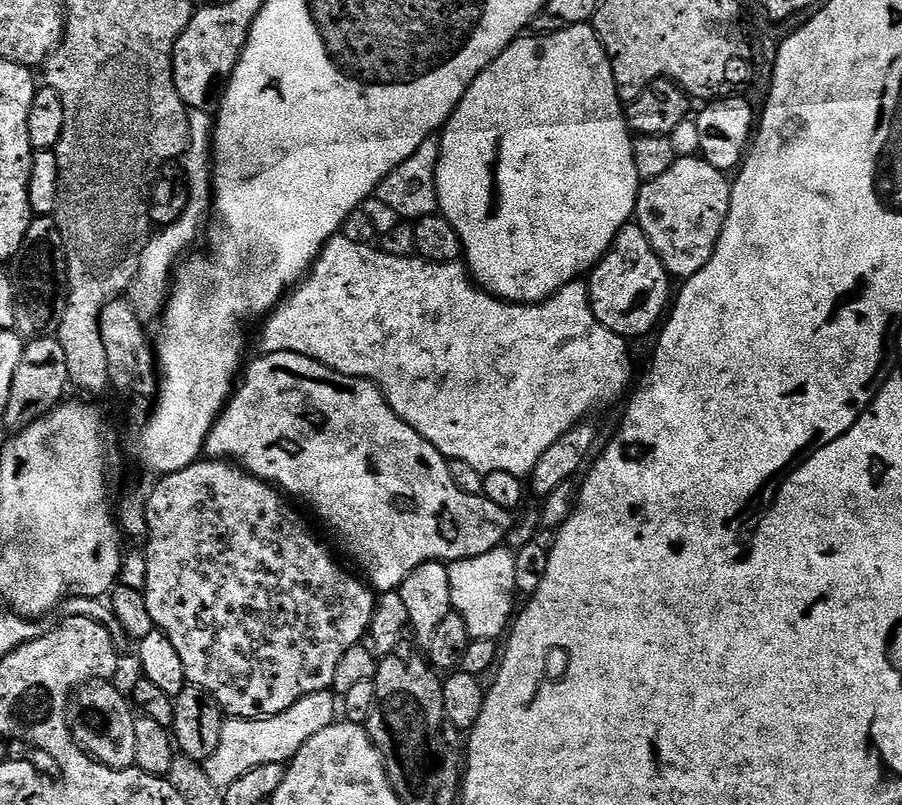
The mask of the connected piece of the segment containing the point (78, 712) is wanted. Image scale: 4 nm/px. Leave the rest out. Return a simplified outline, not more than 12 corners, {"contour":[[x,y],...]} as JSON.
{"contour":[[112,682],[70,704],[72,737],[99,764],[131,768],[138,716]]}

